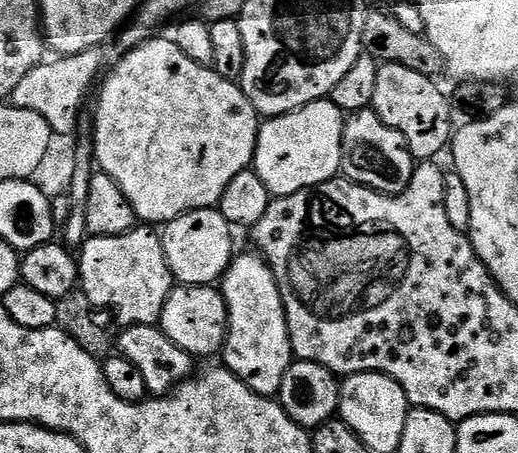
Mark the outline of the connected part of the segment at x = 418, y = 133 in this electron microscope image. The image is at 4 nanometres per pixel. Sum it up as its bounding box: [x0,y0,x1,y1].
[372,64,455,162]

